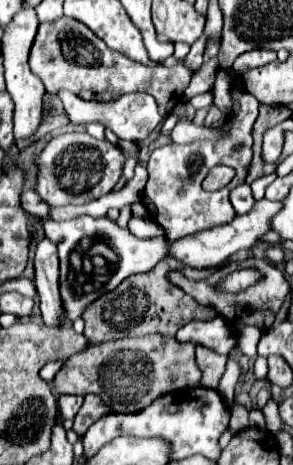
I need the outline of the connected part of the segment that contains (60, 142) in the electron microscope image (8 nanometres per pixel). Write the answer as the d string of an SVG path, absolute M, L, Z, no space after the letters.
M68 132L54 136L36 160L38 182L36 192L50 206L86 204L108 194L122 176L124 154L108 140L96 140L88 132Z

